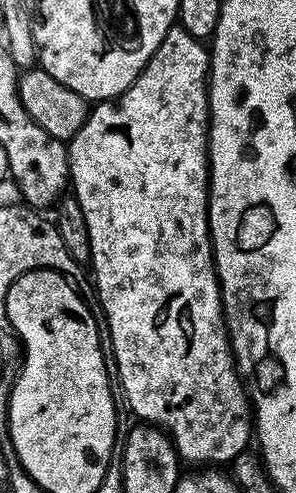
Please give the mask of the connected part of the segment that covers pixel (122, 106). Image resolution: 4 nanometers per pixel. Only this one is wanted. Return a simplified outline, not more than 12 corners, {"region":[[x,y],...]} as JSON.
{"region":[[173,27],[67,145],[113,365],[184,462],[253,437]]}

